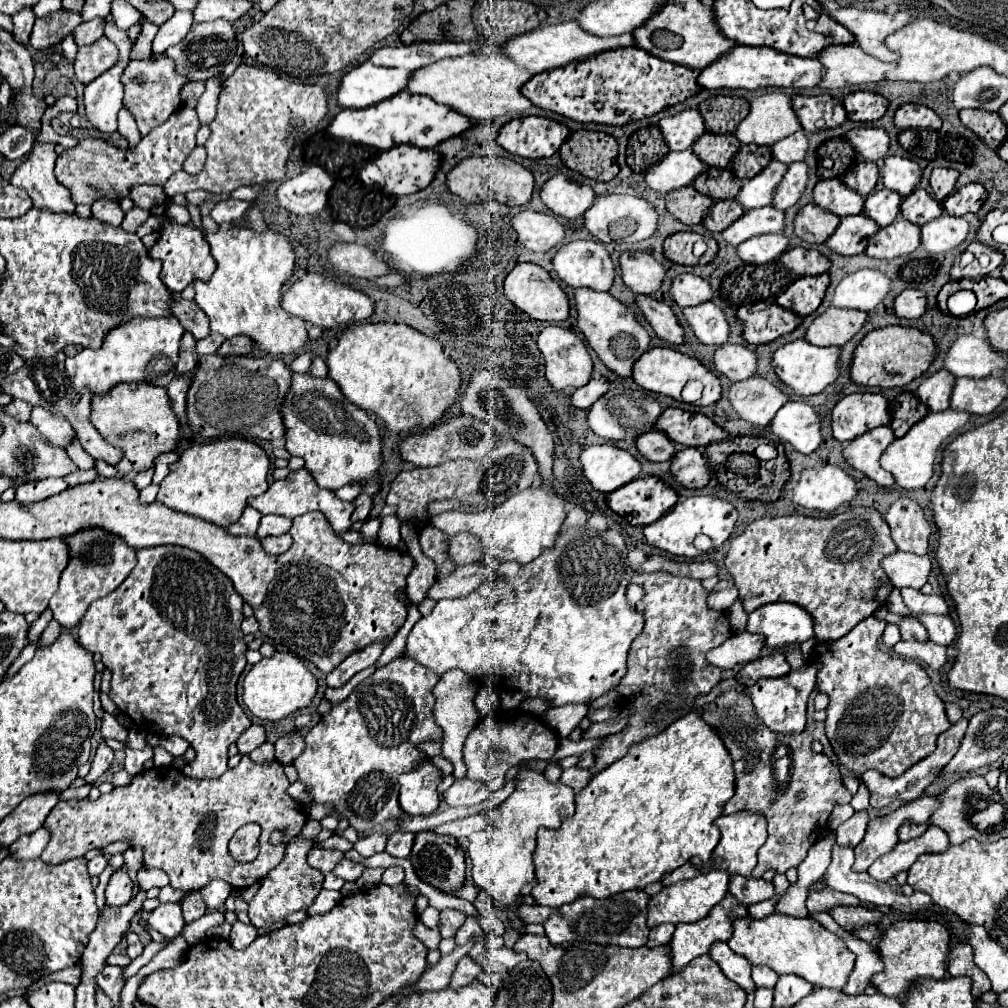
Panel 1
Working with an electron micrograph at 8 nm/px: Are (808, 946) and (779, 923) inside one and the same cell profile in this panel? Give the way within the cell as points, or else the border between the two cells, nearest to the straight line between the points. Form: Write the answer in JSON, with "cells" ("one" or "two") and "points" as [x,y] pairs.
{"cells":"one","points":[[808,944]]}

